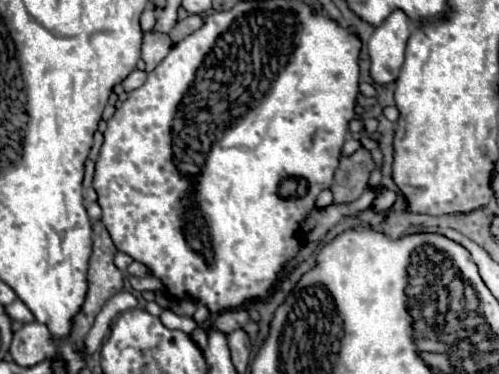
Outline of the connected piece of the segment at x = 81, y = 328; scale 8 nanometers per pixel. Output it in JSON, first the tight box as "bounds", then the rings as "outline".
{"bounds":[68,221,124,345],"outline":[[[96,221],[94,227],[92,227],[92,241],[94,241],[94,247],[92,247],[92,257],[90,257],[90,267],[88,267],[88,295],[86,295],[86,301],[84,301],[84,307],[80,309],[80,313],[74,317],[74,325],[72,325],[72,333],[68,337],[70,343],[74,345],[82,345],[86,333],[90,331],[92,323],[94,323],[94,317],[98,315],[98,311],[102,309],[102,305],[116,293],[122,291],[122,285],[124,285],[124,275],[122,271],[114,265],[114,255],[116,255],[116,247],[106,231],[106,227]]]}

